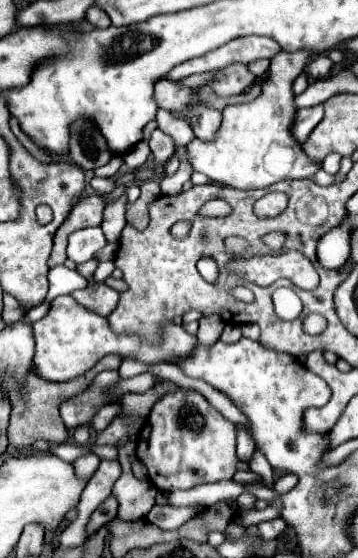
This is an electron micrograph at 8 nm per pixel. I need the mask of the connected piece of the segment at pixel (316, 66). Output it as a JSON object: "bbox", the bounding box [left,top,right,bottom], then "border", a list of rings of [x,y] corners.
{"bbox":[304,55,334,79],"border":[[[316,55],[316,57],[312,57],[308,61],[308,65],[306,65],[304,71],[306,71],[306,75],[310,79],[322,79],[322,77],[326,77],[330,73],[332,65],[334,63],[328,59],[328,55]]]}

